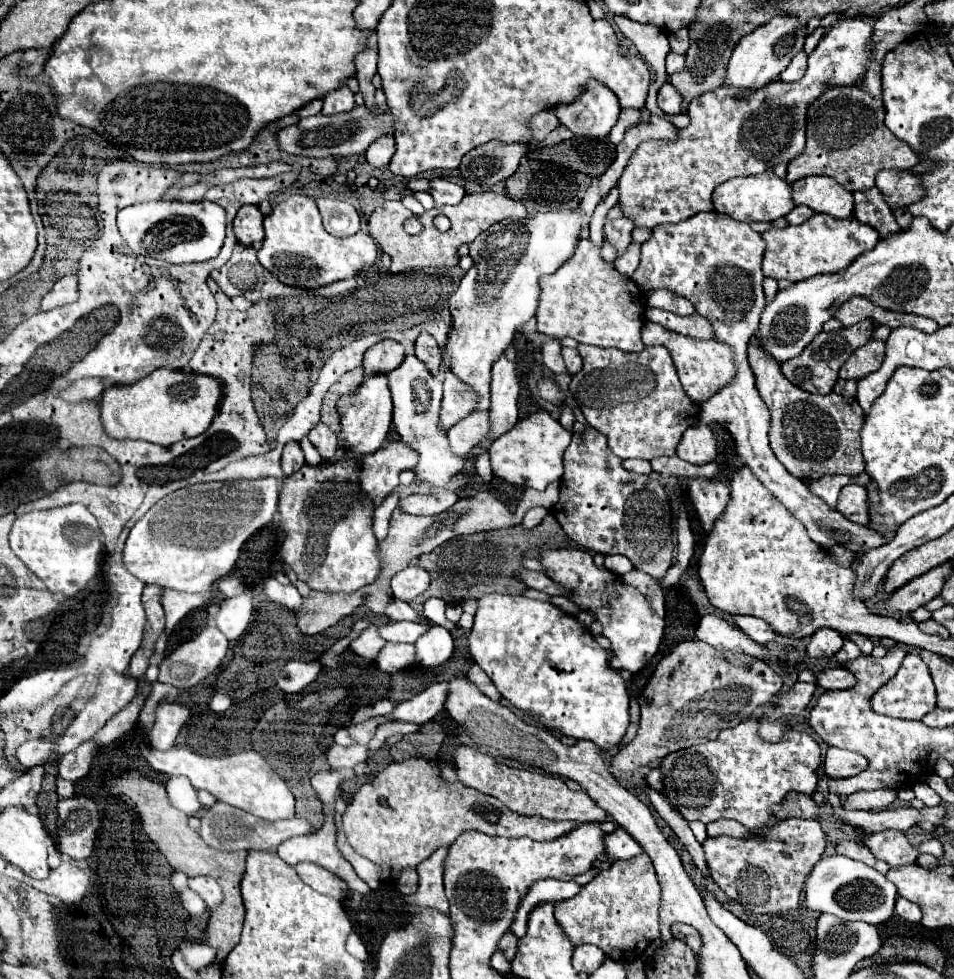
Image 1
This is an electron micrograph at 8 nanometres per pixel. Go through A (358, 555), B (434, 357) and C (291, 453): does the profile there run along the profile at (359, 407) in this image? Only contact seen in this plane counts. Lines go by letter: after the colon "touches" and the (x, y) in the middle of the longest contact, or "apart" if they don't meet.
A: touches (352, 457)
B: apart
C: apart

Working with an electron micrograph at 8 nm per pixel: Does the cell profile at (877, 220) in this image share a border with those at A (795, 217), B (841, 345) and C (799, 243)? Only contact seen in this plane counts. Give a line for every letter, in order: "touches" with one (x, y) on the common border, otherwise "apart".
A: apart
B: apart
C: touches (867, 224)

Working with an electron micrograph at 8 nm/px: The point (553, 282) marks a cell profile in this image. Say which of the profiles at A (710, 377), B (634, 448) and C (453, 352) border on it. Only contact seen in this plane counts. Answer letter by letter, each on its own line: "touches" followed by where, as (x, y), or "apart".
A: touches (640, 334)
B: touches (612, 348)
C: touches (549, 274)

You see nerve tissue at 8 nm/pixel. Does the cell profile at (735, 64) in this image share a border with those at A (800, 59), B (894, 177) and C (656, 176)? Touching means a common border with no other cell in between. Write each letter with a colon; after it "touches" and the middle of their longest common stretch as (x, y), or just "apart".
A: touches (790, 62)
B: apart
C: touches (760, 87)

